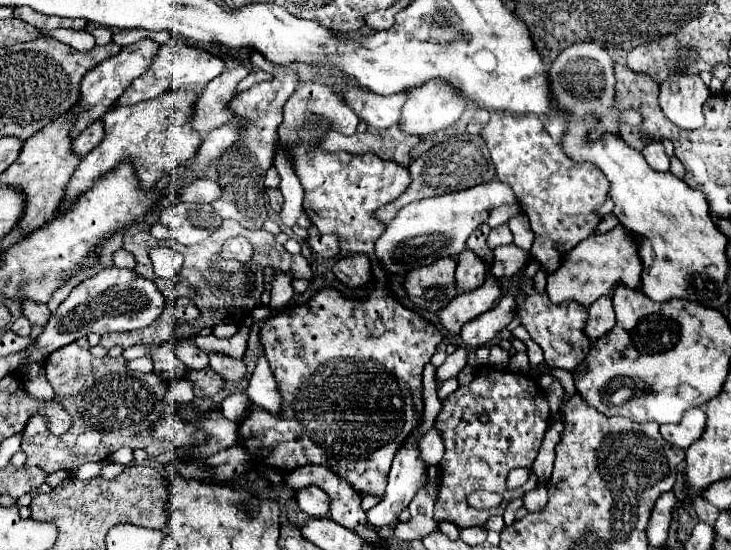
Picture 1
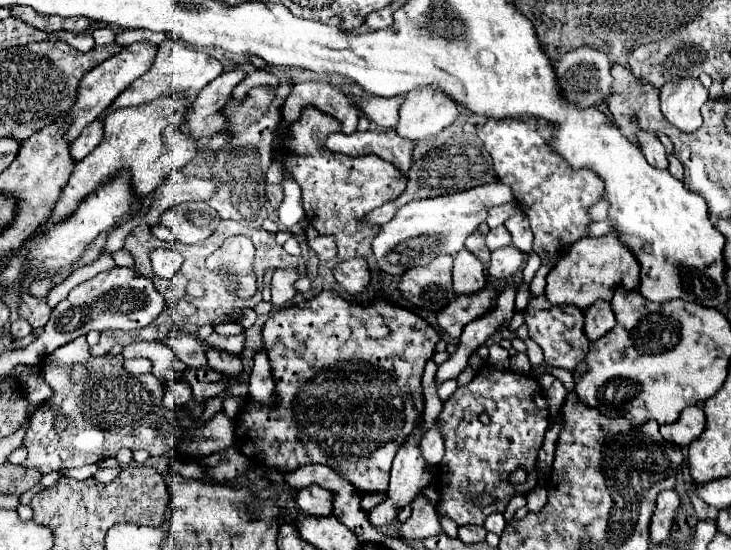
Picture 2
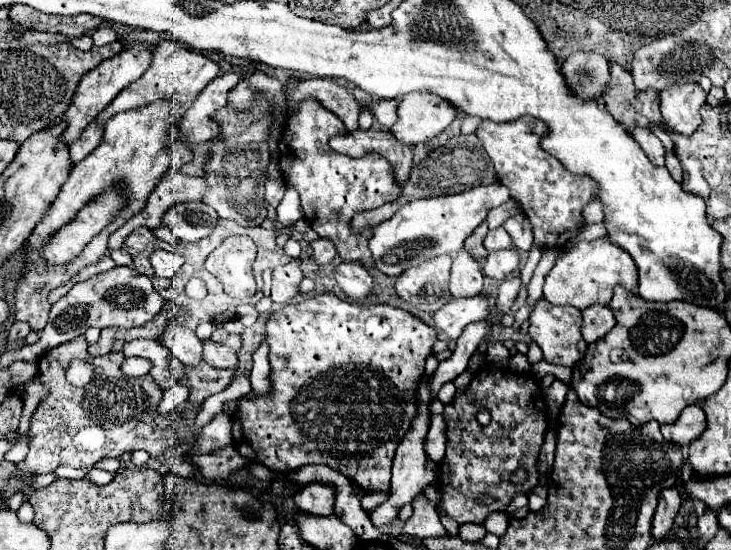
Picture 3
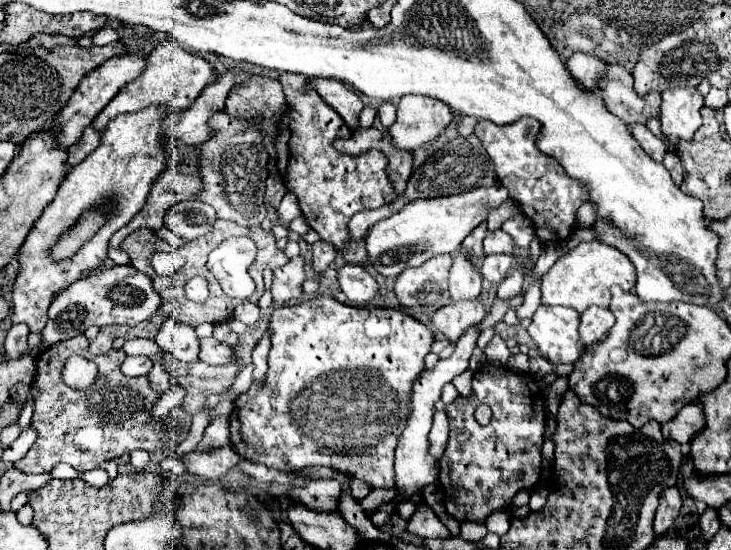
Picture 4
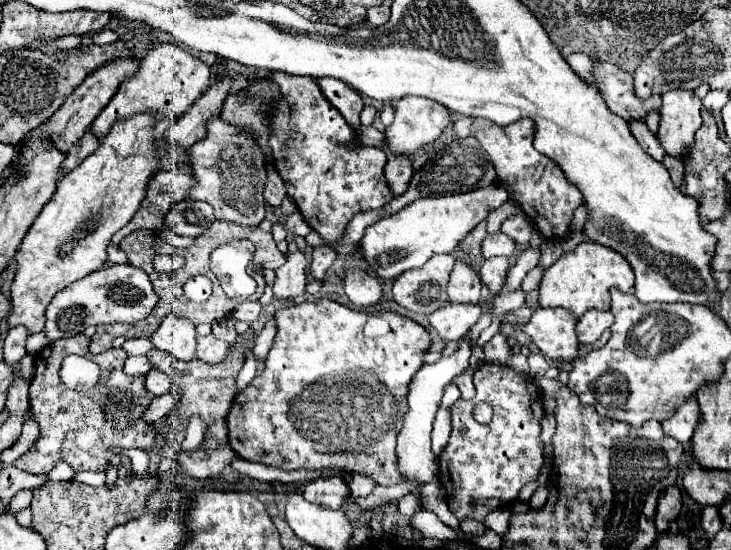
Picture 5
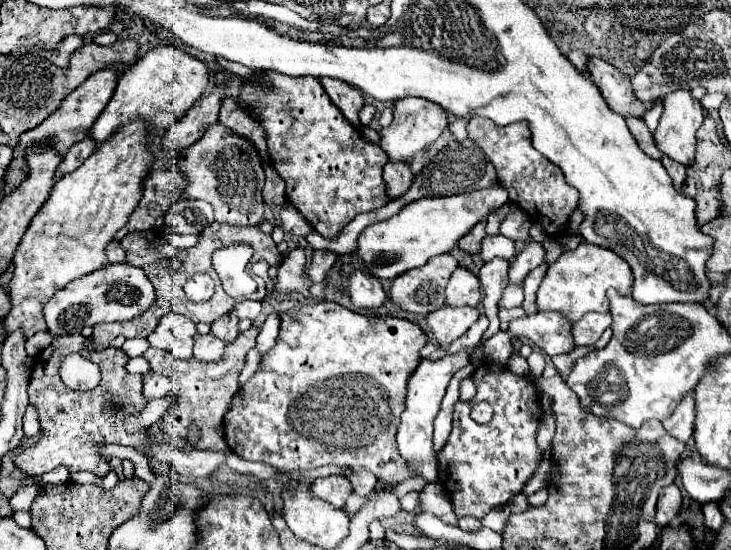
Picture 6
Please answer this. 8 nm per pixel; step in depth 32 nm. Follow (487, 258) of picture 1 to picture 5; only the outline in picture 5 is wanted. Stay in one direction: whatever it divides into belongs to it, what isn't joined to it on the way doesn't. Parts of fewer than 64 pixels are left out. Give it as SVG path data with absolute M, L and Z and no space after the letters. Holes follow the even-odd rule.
M480 222L476 226L476 230L472 230L462 242L460 242L460 248L470 254L470 256L480 256L480 246L482 246L482 240L486 236L486 222Z

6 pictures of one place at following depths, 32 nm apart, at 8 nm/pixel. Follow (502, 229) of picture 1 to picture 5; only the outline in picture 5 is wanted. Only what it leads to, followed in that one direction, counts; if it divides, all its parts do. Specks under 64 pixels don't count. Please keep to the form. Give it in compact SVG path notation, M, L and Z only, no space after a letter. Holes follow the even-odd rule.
M502 232L488 234L482 242L482 256L492 258L492 256L512 256L514 254L514 242Z

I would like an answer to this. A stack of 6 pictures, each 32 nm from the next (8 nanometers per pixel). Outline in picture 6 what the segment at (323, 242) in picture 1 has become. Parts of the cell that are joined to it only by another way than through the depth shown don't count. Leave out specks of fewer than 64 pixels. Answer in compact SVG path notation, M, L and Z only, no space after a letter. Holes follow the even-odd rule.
M316 250L312 264L308 266L308 278L312 280L312 284L324 282L328 276L328 270L334 266L336 262L336 254L332 252L324 252L324 250Z

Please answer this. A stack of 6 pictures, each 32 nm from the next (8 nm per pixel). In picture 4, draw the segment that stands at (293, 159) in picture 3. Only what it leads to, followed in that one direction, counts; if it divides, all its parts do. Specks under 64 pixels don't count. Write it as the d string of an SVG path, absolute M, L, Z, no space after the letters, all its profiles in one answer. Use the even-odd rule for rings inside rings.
M280 76L278 80L280 80L280 84L284 88L284 96L286 96L286 108L284 108L282 118L278 122L278 136L274 138L278 172L280 172L286 188L292 194L296 194L302 216L306 218L310 228L316 230L324 242L330 242L336 248L344 248L346 258L364 260L364 264L366 264L368 256L364 250L364 240L350 242L346 226L348 226L348 220L354 216L354 212L378 208L378 206L384 206L396 198L396 190L386 176L386 156L380 150L366 150L360 156L350 156L350 154L336 150L332 146L332 142L336 138L348 138L352 134L352 130L346 126L346 122L340 120L340 114L336 110L332 110L314 88L308 88L310 78L306 78L306 76Z

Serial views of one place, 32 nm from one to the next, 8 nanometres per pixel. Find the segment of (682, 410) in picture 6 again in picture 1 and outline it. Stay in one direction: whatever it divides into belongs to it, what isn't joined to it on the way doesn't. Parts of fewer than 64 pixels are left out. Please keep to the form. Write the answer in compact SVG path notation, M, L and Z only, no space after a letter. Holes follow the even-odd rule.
M692 408L684 412L678 424L662 424L660 434L666 442L678 448L688 448L702 436L704 428L706 428L706 412L702 408Z

